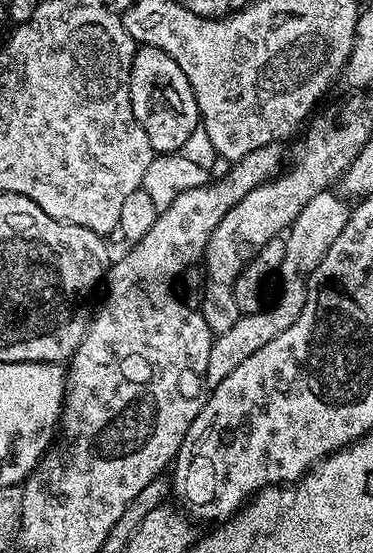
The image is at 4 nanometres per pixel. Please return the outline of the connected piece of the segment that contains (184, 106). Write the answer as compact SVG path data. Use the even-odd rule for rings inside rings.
M139 45L133 55L129 91L133 115L137 115L137 123L145 127L152 150L156 154L178 154L189 135L201 125L201 118L193 87L189 87L189 79L185 79L185 71L177 67L173 55L165 55L165 51L157 47Z

